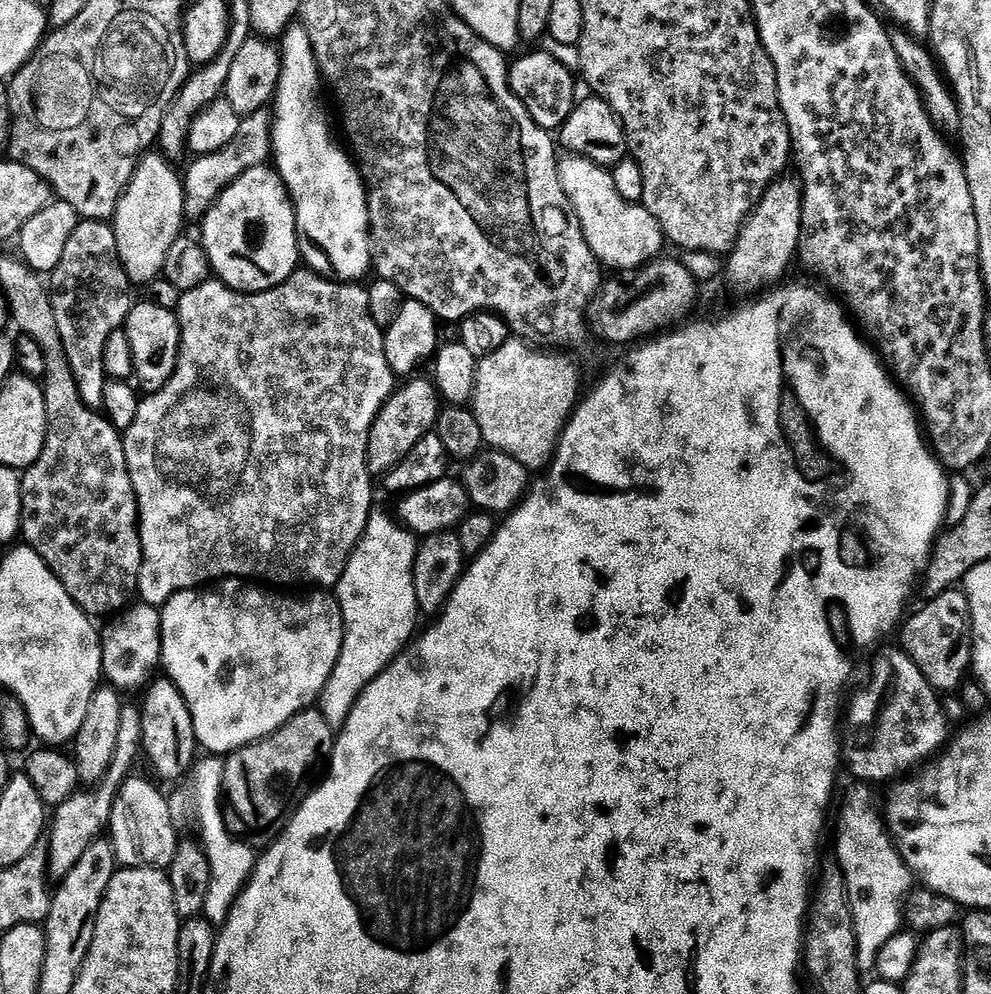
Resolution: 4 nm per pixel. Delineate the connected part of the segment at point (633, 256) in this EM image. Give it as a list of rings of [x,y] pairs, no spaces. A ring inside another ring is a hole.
[[[573,153],[564,157],[558,162],[559,180],[579,219],[587,244],[601,265],[607,269],[637,271],[659,257],[666,239],[658,220],[641,203],[628,202],[620,196],[607,167]]]

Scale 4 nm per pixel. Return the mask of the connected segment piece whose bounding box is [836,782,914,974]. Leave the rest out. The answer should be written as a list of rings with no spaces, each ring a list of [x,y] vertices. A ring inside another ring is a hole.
[[[856,782],[853,785],[844,800],[840,825],[836,828],[836,856],[840,859],[841,870],[844,871],[842,879],[848,891],[848,905],[852,908],[852,921],[856,927],[858,966],[861,973],[868,974],[875,969],[882,946],[886,946],[886,942],[890,942],[890,938],[894,938],[894,934],[901,931],[902,909],[908,893],[914,887],[914,873],[896,848],[896,841],[888,830],[881,805],[876,805],[876,792],[872,789],[875,787],[868,782]]]

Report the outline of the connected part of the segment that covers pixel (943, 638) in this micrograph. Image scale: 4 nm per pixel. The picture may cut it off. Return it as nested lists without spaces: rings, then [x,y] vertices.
[[[956,586],[938,594],[938,598],[924,600],[916,613],[903,621],[898,637],[902,651],[922,670],[922,678],[930,682],[934,691],[955,693],[969,679],[972,672],[972,615],[966,594]]]

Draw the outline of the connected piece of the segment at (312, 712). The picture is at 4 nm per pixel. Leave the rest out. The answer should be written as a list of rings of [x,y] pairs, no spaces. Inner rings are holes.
[[[313,706],[294,714],[294,718],[287,720],[269,736],[255,740],[237,752],[227,753],[224,760],[223,799],[230,812],[232,807],[237,822],[248,832],[275,833],[285,823],[289,811],[291,784],[302,783],[320,759],[323,761],[331,757],[333,743],[334,729],[330,722],[326,722],[319,707]]]

